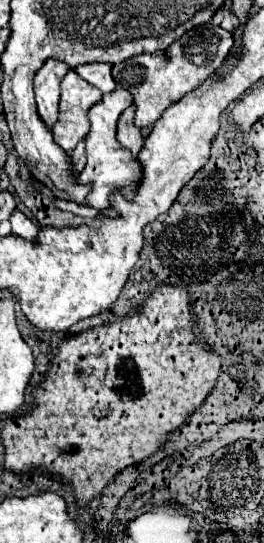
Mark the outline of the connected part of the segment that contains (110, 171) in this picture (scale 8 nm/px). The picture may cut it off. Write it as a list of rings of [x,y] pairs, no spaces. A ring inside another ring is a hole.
[[[116,88],[108,94],[104,94],[104,98],[94,104],[88,110],[88,122],[90,122],[90,130],[84,138],[86,144],[86,166],[84,170],[76,176],[78,184],[88,184],[92,186],[84,206],[96,208],[96,210],[104,210],[108,206],[108,194],[114,192],[116,188],[122,192],[134,192],[136,184],[140,180],[140,166],[136,162],[136,158],[132,158],[132,154],[128,154],[128,150],[124,150],[118,142],[116,142],[116,122],[120,118],[120,114],[132,106],[132,94],[128,90]]]

